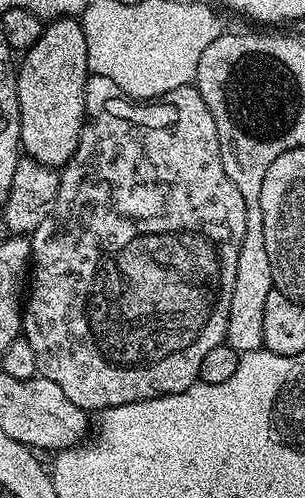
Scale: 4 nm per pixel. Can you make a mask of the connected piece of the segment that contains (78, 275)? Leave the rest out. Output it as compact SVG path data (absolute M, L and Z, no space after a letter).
M91 74L85 83L85 124L81 128L79 146L72 158L66 162L64 168L60 169L60 174L59 194L55 198L51 214L47 214L47 218L43 218L43 222L31 233L31 283L27 288L27 303L23 308L23 336L24 339L29 339L33 360L37 363L38 370L41 371L38 373L44 379L55 382L55 386L59 386L59 390L63 390L63 394L67 398L71 398L71 402L75 402L75 406L82 408L86 414L100 414L106 408L118 408L124 404L134 404L140 400L153 400L157 396L153 393L153 378L157 378L153 372L155 372L155 368L159 368L159 372L161 372L161 362L167 362L167 360L175 360L175 380L167 380L169 395L177 396L180 392L187 391L188 388L198 383L204 356L209 350L221 346L225 340L227 318L231 310L231 290L235 286L235 262L239 262L239 246L243 242L243 234L247 228L247 208L243 206L243 194L239 194L235 182L231 182L231 178L227 178L227 174L223 170L221 151L219 150L219 134L215 130L215 118L211 118L211 110L207 106L207 102L203 102L203 98L193 86L176 88L152 102L134 102L125 95L122 88L115 86L115 82L111 82L111 78Z

